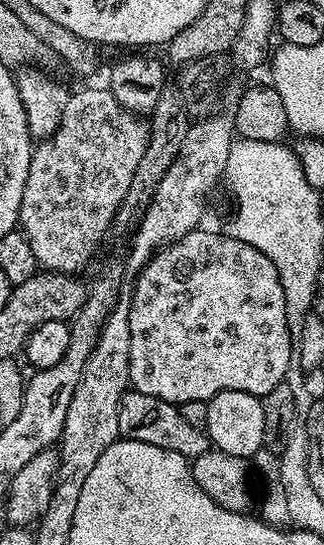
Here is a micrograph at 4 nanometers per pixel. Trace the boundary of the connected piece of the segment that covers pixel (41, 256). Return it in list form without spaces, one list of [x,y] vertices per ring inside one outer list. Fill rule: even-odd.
[[[105,86],[90,87],[87,91],[75,90],[60,125],[49,139],[33,148],[28,169],[28,181],[24,185],[24,197],[20,205],[18,222],[20,230],[30,243],[35,264],[39,268],[59,275],[82,273],[90,258],[98,251],[102,238],[114,226],[118,210],[132,185],[136,165],[150,142],[150,129],[145,118],[132,114]]]

